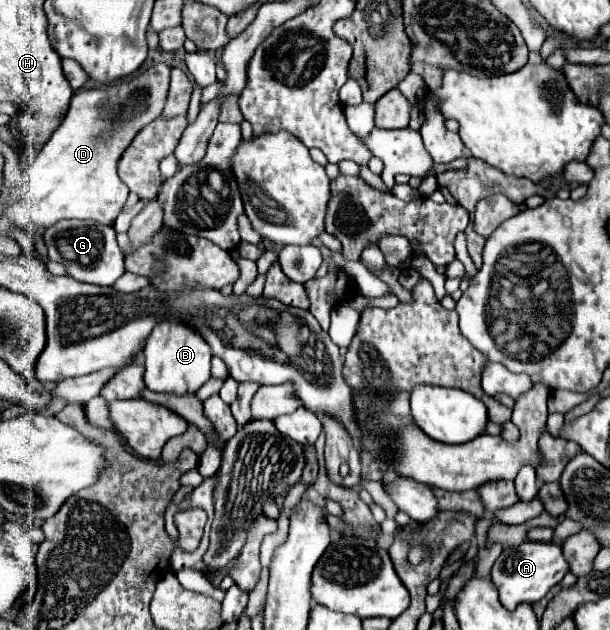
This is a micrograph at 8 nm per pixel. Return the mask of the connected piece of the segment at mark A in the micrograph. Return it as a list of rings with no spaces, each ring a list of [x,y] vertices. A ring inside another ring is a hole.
[[[524,541],[518,547],[506,547],[496,563],[492,565],[490,579],[498,591],[500,603],[504,609],[514,611],[520,603],[536,603],[540,601],[554,585],[562,581],[562,577],[570,571],[570,565],[566,563],[562,555],[562,547],[554,543],[534,543]]]

